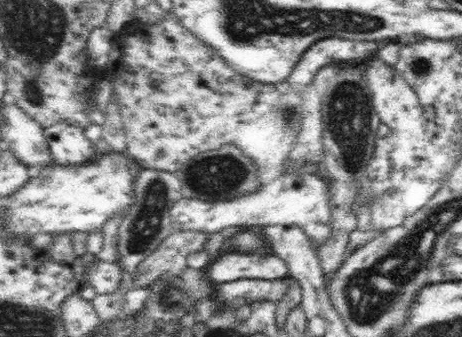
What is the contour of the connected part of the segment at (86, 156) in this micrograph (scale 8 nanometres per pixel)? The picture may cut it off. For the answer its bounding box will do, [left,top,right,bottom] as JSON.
[42,121,99,165]

